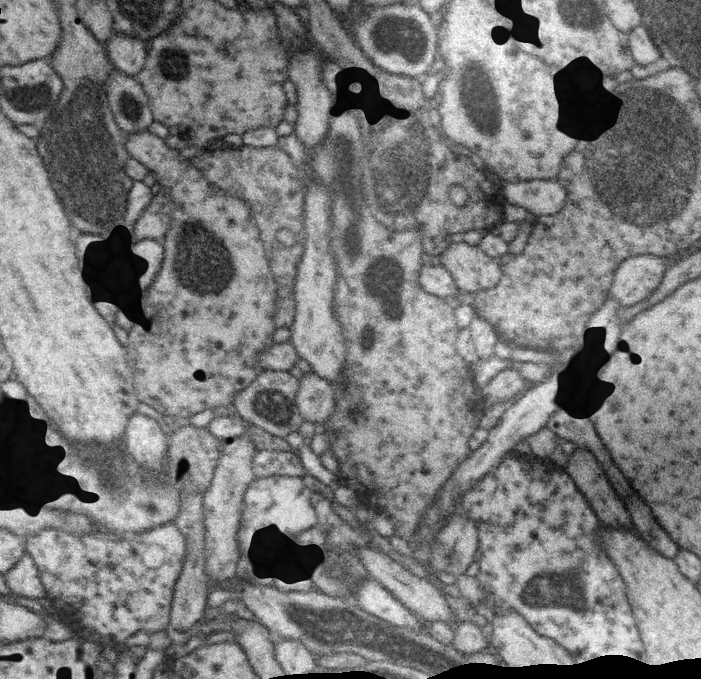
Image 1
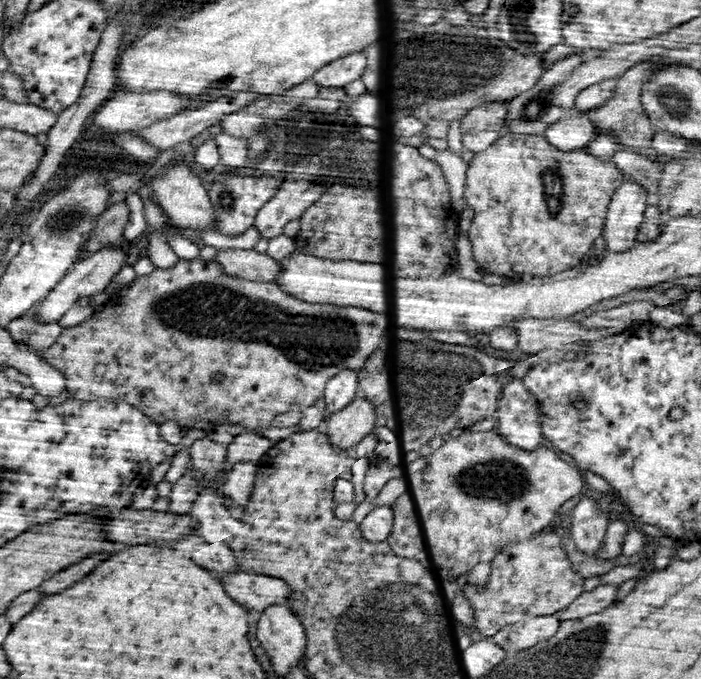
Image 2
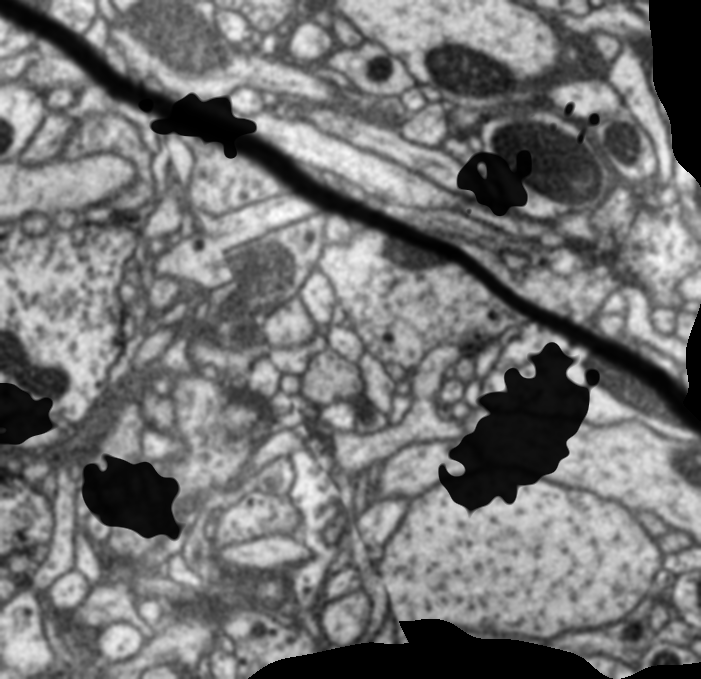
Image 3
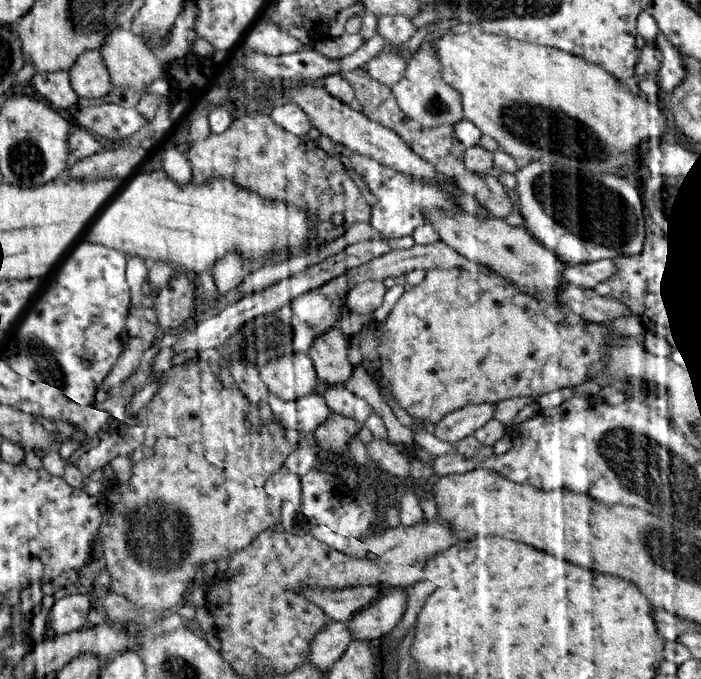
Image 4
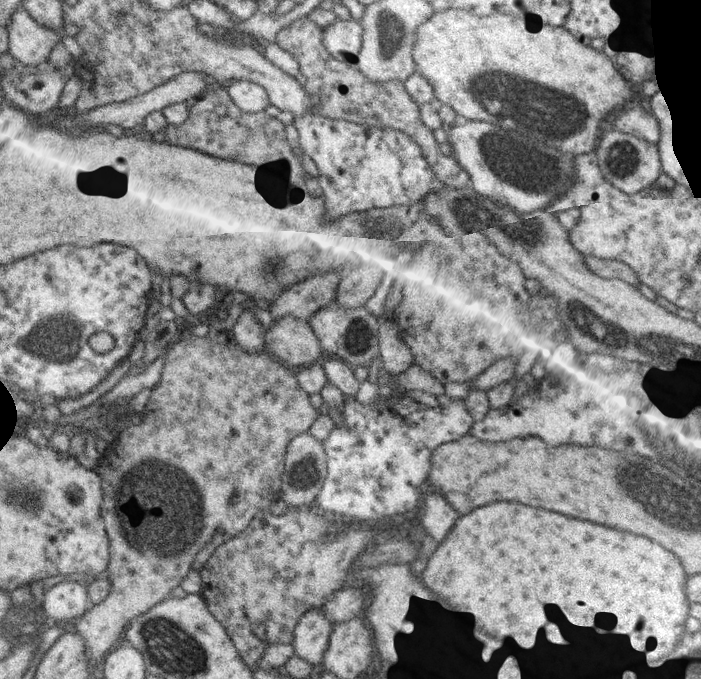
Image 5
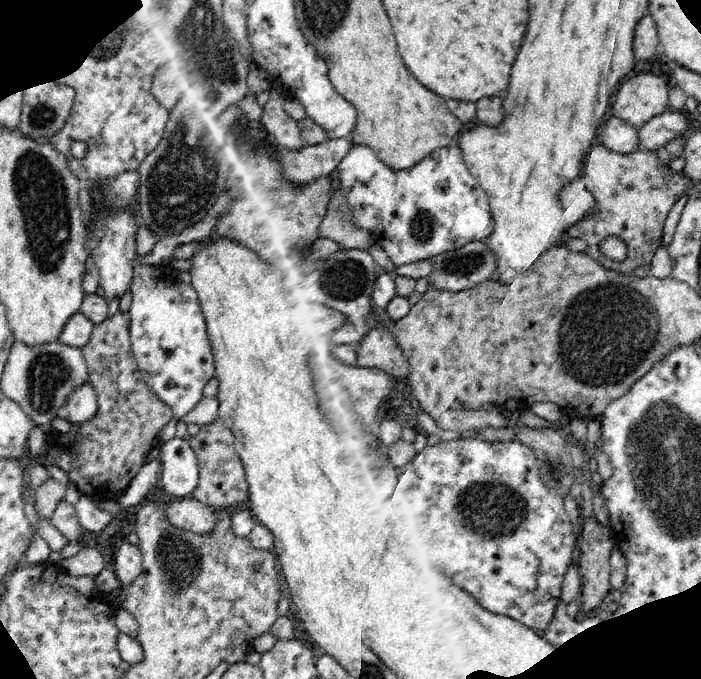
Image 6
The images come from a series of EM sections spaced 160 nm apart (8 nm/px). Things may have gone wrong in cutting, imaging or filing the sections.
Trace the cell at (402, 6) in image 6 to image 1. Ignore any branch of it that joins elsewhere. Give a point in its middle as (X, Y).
(682, 417)

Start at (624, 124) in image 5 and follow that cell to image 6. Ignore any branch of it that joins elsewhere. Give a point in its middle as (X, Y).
(7, 110)

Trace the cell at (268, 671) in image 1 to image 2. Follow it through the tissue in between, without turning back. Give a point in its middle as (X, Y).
(7, 159)

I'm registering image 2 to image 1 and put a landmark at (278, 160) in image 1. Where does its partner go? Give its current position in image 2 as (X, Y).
(437, 263)

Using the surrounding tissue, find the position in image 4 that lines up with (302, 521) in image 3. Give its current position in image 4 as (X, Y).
(318, 559)

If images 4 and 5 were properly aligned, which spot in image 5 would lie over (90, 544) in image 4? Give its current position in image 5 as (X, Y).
(92, 524)

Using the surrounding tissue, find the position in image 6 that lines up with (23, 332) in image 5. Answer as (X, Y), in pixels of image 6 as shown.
(523, 541)

